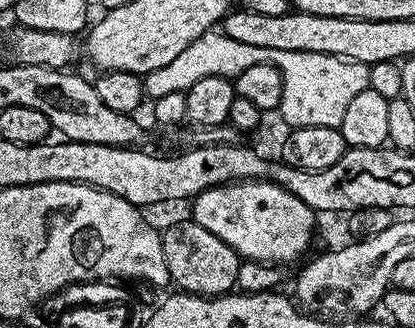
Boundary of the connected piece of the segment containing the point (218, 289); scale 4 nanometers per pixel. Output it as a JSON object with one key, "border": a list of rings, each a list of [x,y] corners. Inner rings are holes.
{"border":[[[186,218],[179,224],[170,224],[161,233],[164,246],[164,262],[168,266],[170,284],[175,289],[190,292],[194,296],[225,296],[236,288],[236,274],[240,270],[243,257],[238,255],[228,242],[216,238],[204,226],[192,218]]]}

